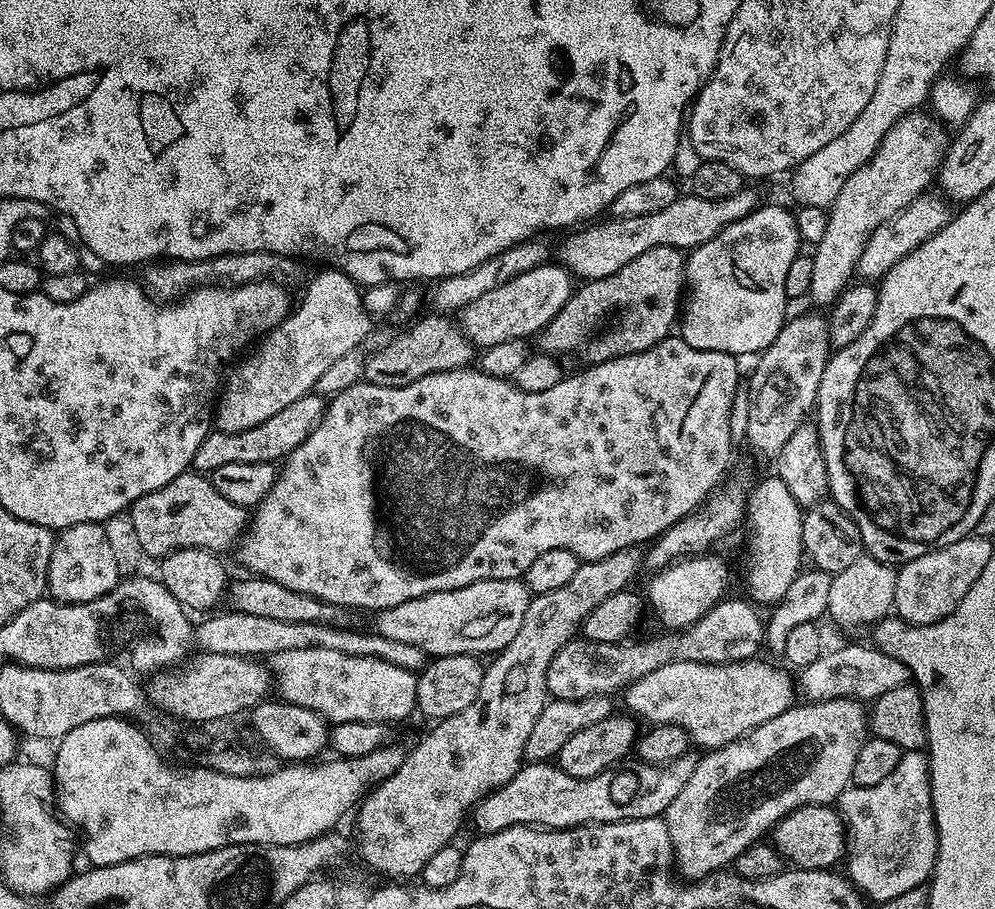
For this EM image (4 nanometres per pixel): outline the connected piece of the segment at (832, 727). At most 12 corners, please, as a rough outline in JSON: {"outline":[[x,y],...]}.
{"outline":[[803,703],[705,751],[662,817],[675,867],[727,869],[831,805],[870,732]]}

